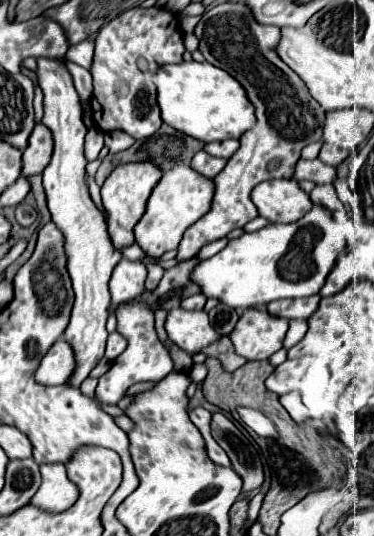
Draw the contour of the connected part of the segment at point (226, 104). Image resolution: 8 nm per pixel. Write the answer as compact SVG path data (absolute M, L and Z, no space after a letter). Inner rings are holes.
M192 60L168 64L158 70L156 86L162 120L196 140L222 142L228 138L240 138L242 132L248 132L254 126L254 106L250 104L242 84L208 62Z

